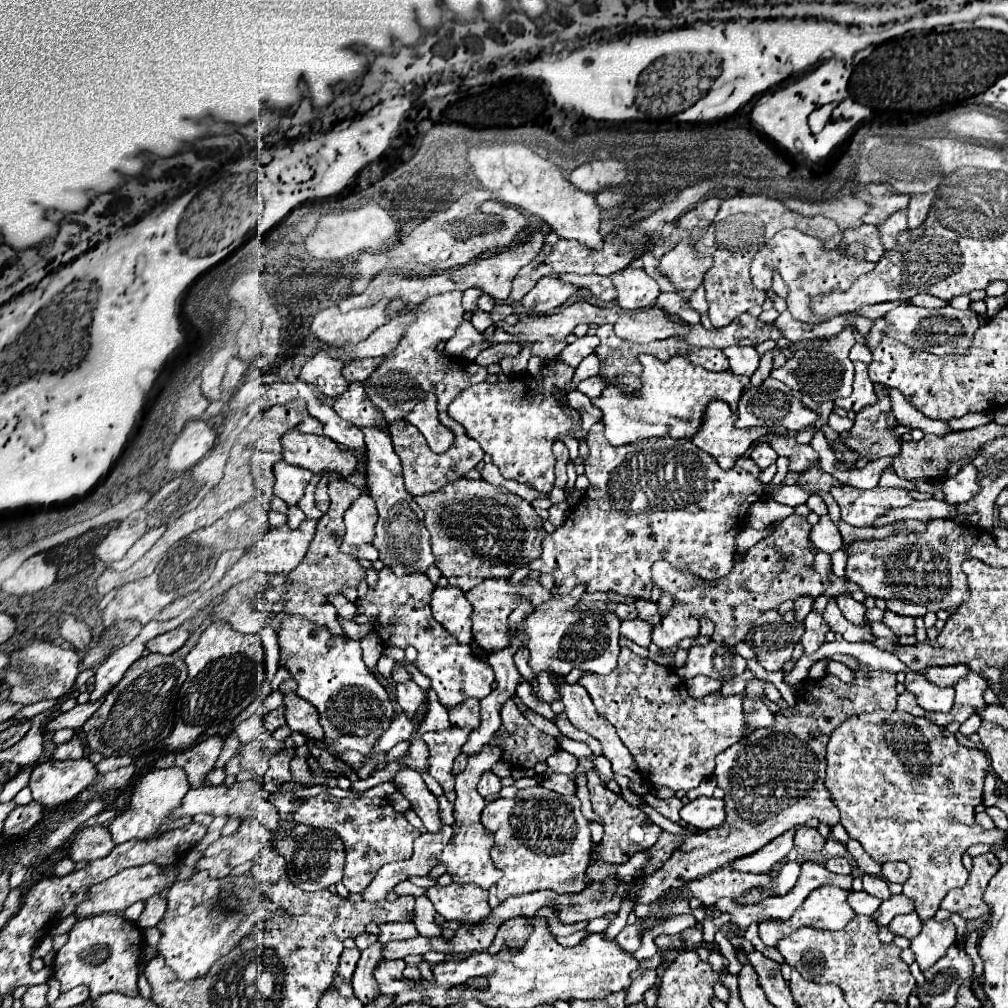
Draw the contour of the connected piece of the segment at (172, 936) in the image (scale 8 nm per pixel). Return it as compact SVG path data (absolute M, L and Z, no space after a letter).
M195 872L191 878L175 882L167 894L167 900L169 904L165 916L157 924L161 932L157 952L181 980L205 976L219 956L239 944L253 922L267 920L267 916L279 912L279 908L275 908L269 900L259 900L249 874L215 880L209 878L207 872Z

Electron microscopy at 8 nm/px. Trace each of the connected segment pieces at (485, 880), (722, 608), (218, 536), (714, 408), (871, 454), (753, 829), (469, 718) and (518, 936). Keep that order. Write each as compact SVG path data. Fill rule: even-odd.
M485 746L481 750L481 754L471 756L469 764L465 768L465 772L461 772L455 778L455 824L453 824L453 838L447 844L447 848L443 850L443 854L439 856L439 864L447 866L447 872L453 874L455 882L463 882L463 884L477 884L483 886L485 890L489 890L503 874L491 864L489 852L491 852L491 844L493 838L489 836L489 832L483 828L481 824L481 812L485 808L485 800L477 794L475 786L481 778L483 772L491 770L491 766L499 762L499 746Z
M789 516L781 520L779 528L759 544L755 544L745 558L721 580L715 582L713 588L703 588L703 580L699 576L691 576L689 572L679 572L671 568L665 560L653 564L653 582L661 586L665 592L673 594L673 598L687 608L691 608L693 616L709 618L715 624L713 640L735 646L745 640L749 626L753 620L765 610L777 610L781 602L795 600L799 596L821 596L829 586L831 560L829 554L819 552L809 540L811 526L803 516Z
M257 450L251 456L251 474L257 476L257 480L255 480L255 502L257 504L243 504L243 506L235 508L233 512L227 512L215 524L189 534L187 538L181 540L181 544L173 546L167 552L167 556L157 564L157 568L151 576L121 586L117 590L115 598L103 610L103 626L111 626L115 620L123 620L123 618L131 618L131 620L135 618L141 624L151 622L175 598L181 598L181 596L187 596L187 594L195 592L211 576L217 558L225 550L249 548L255 542L259 542L269 532L267 510L269 510L269 500L273 498L273 482L275 482L271 468L281 458L283 458L281 454L271 454L271 452Z
M711 402L711 404L707 404L707 408L703 412L703 422L701 422L697 434L691 438L691 442L697 448L701 448L707 454L711 454L723 470L731 470L735 460L739 456L743 456L751 448L751 444L755 440L759 440L761 436L765 436L765 434L781 434L781 436L785 436L787 434L785 428L745 428L745 430L739 430L739 428L733 426L733 422L735 422L735 414L729 410L727 404Z
M875 384L875 394L877 394L877 402L871 404L871 406L865 406L861 412L857 412L855 424L853 424L853 428L851 428L851 432L849 432L849 436L845 440L841 440L841 436L827 424L821 428L823 436L829 440L829 448L833 448L835 442L845 444L845 452L837 452L833 448L835 458L837 458L835 468L839 468L839 470L853 470L859 458L877 460L877 458L883 458L883 456L899 456L899 452L901 452L901 438L893 432L893 428L899 426L899 422L893 416L893 410L891 410L889 390L885 386L881 386L881 384Z
M859 666L853 668L853 674L855 680L851 684L831 674L819 680L805 680L803 688L797 692L795 708L775 712L775 726L753 730L717 756L715 778L717 786L725 792L725 822L715 830L689 836L659 870L647 876L639 900L635 900L637 904L651 904L691 880L729 866L733 860L757 852L789 828L801 826L811 818L831 828L839 824L839 810L831 804L827 788L823 788L829 736L847 716L873 712L877 708L893 712L897 702L895 672Z
M471 698L471 700L465 700L461 704L457 704L455 708L447 708L449 712L449 722L453 726L459 726L459 728L479 728L479 722L481 722L481 714L479 714L479 700Z
M507 920L507 924L503 924L499 928L499 932L487 952L497 954L503 944L511 944L511 946L523 944L523 940L527 940L527 932L531 932L529 920Z

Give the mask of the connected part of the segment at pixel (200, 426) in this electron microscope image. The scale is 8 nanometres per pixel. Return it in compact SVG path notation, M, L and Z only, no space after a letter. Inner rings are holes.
M189 420L169 450L167 468L181 474L193 468L215 444L217 432L203 420Z

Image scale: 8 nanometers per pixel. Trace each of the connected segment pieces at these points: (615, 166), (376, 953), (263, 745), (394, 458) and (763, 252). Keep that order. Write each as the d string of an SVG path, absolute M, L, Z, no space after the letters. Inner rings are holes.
M593 160L571 172L571 184L579 190L597 194L607 184L621 184L627 176L627 166L619 160Z
M375 942L367 950L361 952L361 958L353 972L353 990L355 990L355 996L363 1004L371 1004L373 1002L371 996L375 996L375 998L379 996L379 988L373 980L373 970L381 960L383 960L383 944L381 942Z
M253 740L249 744L243 744L239 748L241 754L241 768L253 770L257 776L263 776L269 768L269 758L277 752L283 750L285 744L277 740Z
M361 428L367 444L367 482L369 494L373 496L379 520L375 526L373 546L379 550L379 560L393 570L395 576L403 576L405 572L425 572L433 564L433 552L429 542L429 532L423 524L423 510L413 502L413 496L407 494L401 476L401 460L393 450L391 436L377 428Z
M781 230L777 232L755 256L753 264L751 264L751 278L753 278L753 286L759 290L769 292L771 288L771 280L773 280L775 272L785 280L785 284L789 286L789 296L787 296L787 308L789 312L801 320L801 322L813 322L813 314L809 312L809 304L811 298L829 292L831 288L839 288L845 290L849 288L855 278L859 278L861 274L867 274L869 270L873 270L873 264L867 264L867 260L859 260L859 248L855 248L855 256L841 256L839 250L823 250L823 242L803 234L799 230Z

